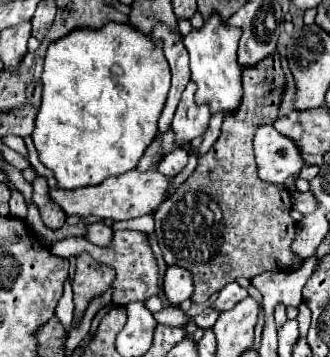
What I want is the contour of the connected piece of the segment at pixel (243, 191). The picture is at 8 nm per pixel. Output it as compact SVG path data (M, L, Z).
M277 52L255 68L245 68L241 104L225 116L219 140L199 158L195 172L153 214L165 262L193 274L193 304L209 300L241 276L251 280L261 272L283 272L295 266L291 252L295 222L289 216L289 192L283 184L269 186L261 182L253 156L253 134L259 126L277 120L283 86L285 76Z

